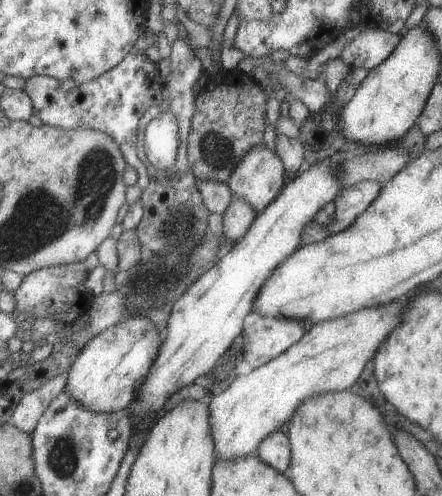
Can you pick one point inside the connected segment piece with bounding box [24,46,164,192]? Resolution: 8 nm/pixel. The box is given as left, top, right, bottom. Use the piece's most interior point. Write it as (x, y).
(113, 103)

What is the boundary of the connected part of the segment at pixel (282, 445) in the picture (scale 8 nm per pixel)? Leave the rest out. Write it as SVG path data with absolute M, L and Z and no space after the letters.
M277 431L265 436L257 448L256 455L265 465L283 474L290 466L290 444L287 434Z

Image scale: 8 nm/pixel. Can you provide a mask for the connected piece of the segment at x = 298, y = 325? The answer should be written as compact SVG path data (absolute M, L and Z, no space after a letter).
M249 312L243 318L242 360L253 370L267 364L305 334L303 322L295 318L261 317Z

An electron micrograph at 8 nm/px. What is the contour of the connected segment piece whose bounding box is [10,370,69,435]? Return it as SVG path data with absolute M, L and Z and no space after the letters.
M69 370L57 374L51 380L47 380L43 386L23 394L11 416L10 424L18 430L31 435L37 425L39 416L43 414L43 410L49 406L49 402L64 388L67 372Z

